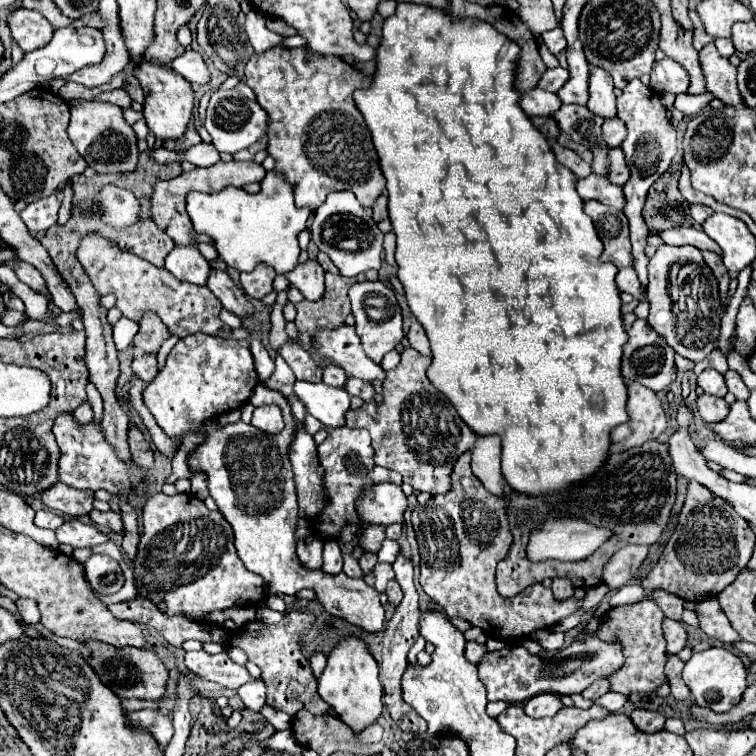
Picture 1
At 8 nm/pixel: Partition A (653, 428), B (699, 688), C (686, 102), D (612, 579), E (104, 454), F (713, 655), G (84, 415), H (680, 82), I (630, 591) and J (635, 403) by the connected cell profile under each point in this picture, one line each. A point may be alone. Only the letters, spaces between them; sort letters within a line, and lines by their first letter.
A J
B F
C
D
E
G
H
I

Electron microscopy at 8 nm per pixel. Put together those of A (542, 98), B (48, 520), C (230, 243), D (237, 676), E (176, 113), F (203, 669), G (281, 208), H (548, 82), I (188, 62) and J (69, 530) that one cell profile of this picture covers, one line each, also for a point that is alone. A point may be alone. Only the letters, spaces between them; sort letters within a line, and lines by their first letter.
A
B
C G
D F
E
H
I
J

